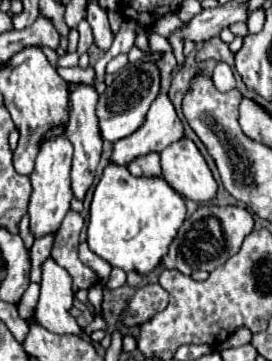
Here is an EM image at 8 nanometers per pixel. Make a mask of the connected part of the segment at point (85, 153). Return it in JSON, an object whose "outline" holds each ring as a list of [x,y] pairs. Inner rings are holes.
{"outline":[[[80,84],[78,90],[70,92],[72,98],[72,114],[70,114],[70,122],[66,128],[66,136],[68,140],[74,144],[74,162],[72,162],[72,192],[74,198],[84,200],[88,188],[94,182],[94,172],[96,166],[100,162],[100,154],[102,154],[102,138],[100,138],[100,130],[98,130],[98,118],[96,118],[96,102],[98,102],[98,94],[94,88]]]}

